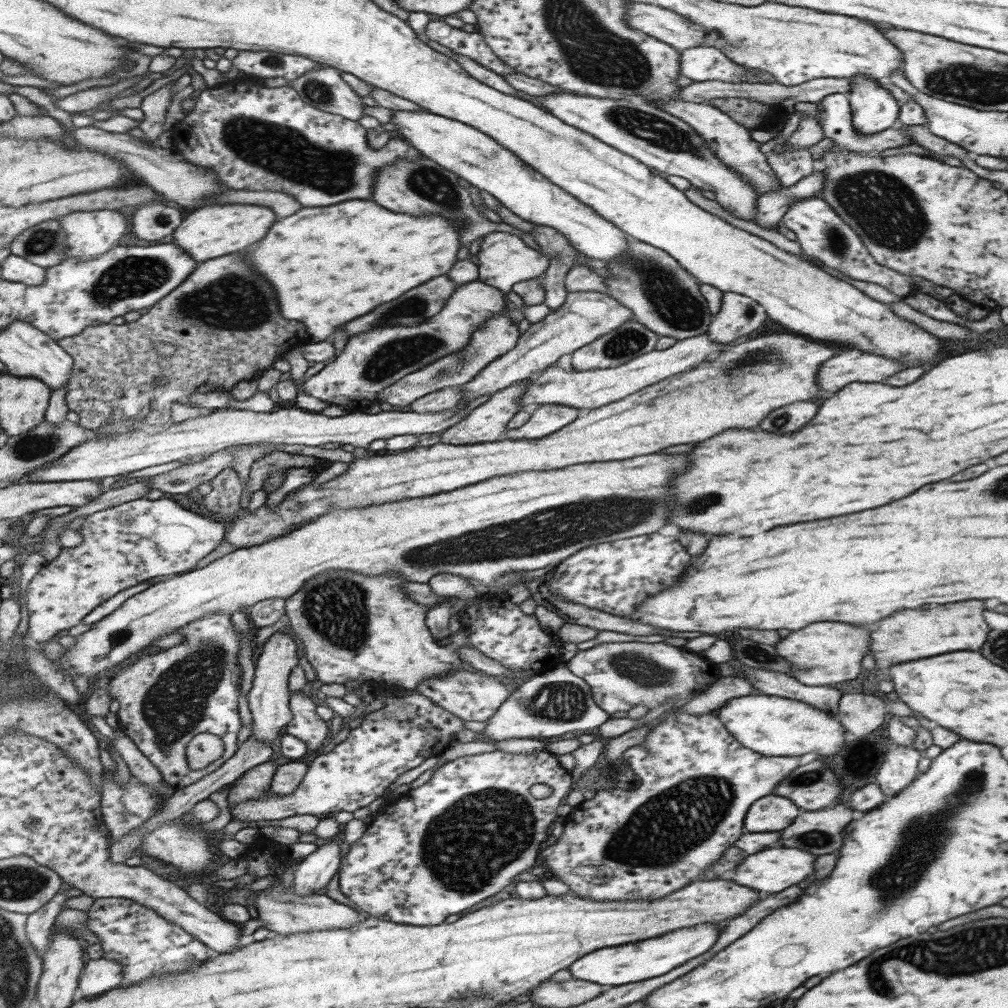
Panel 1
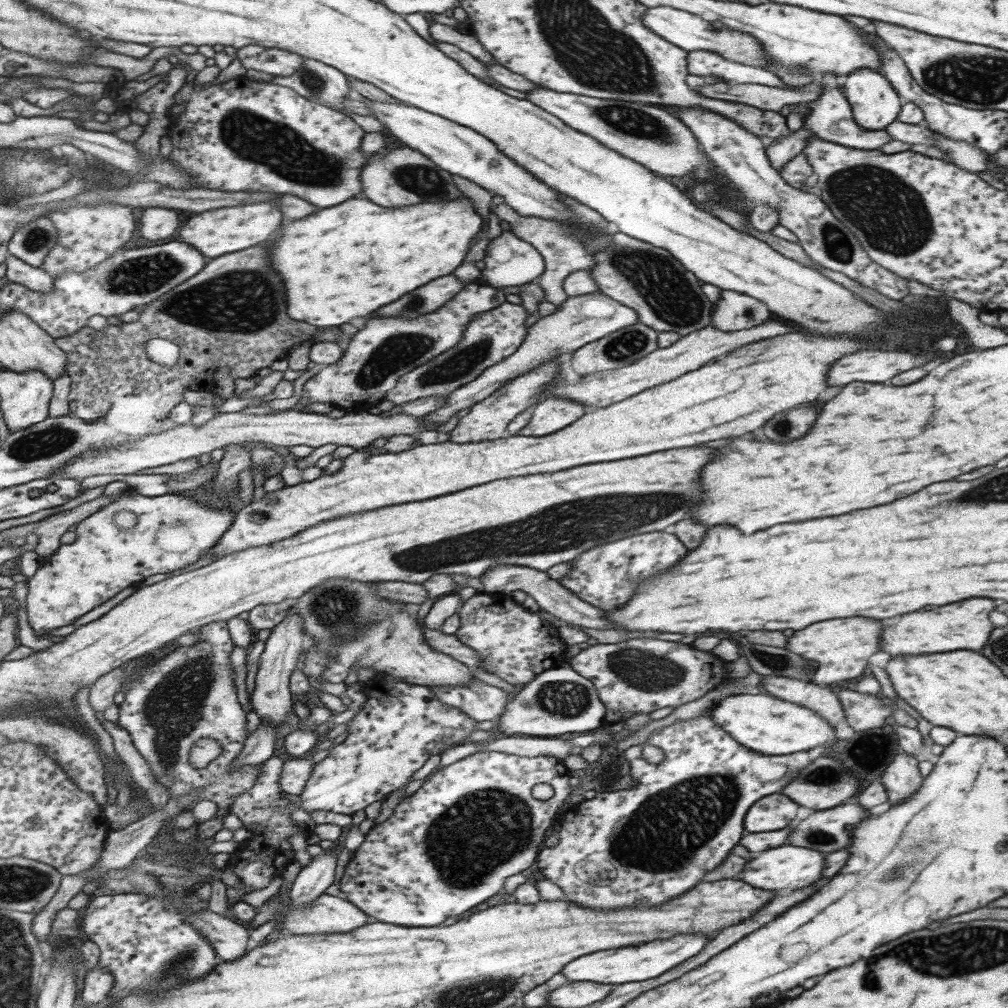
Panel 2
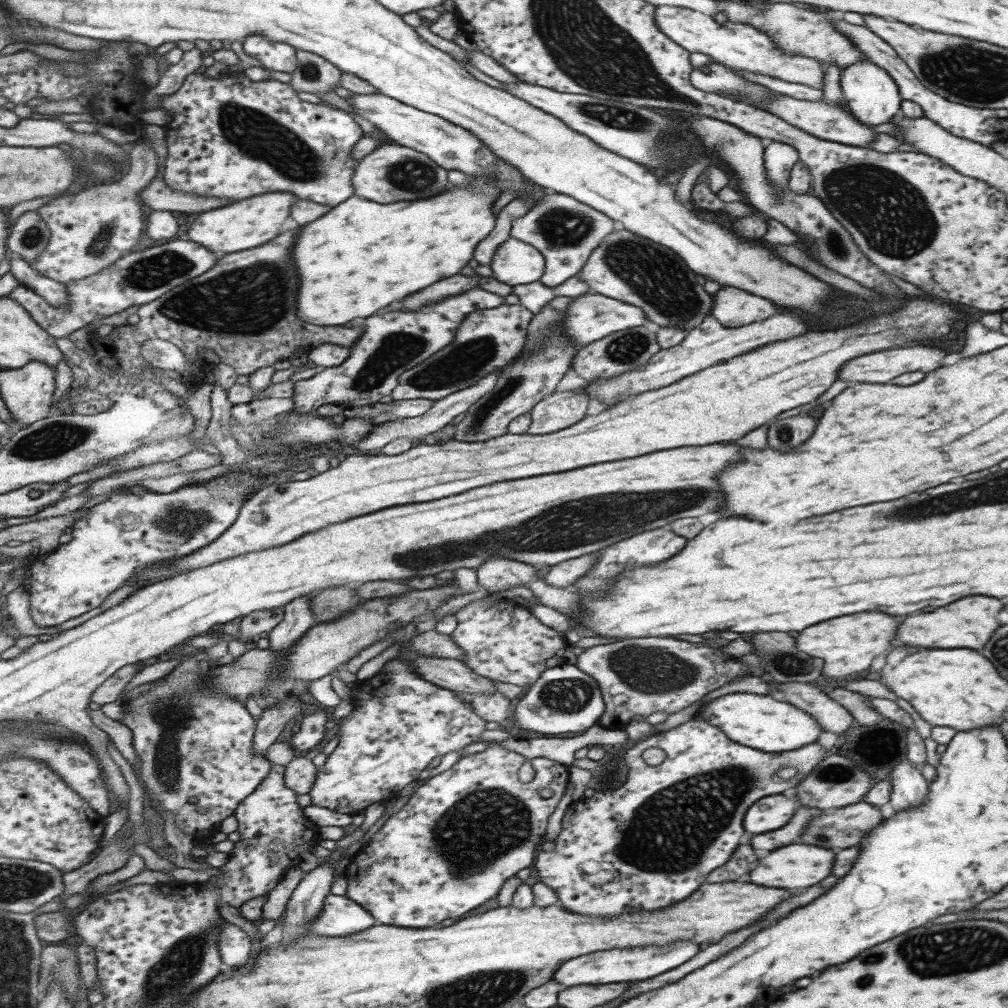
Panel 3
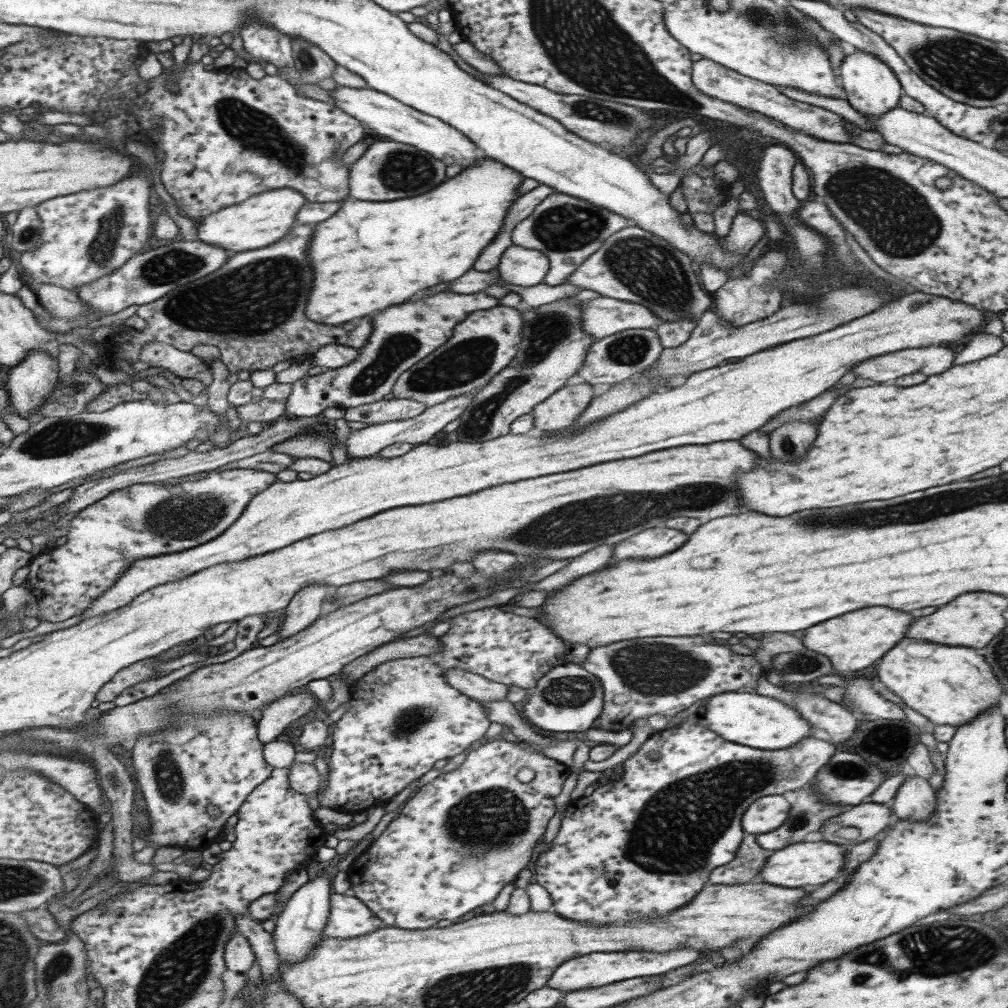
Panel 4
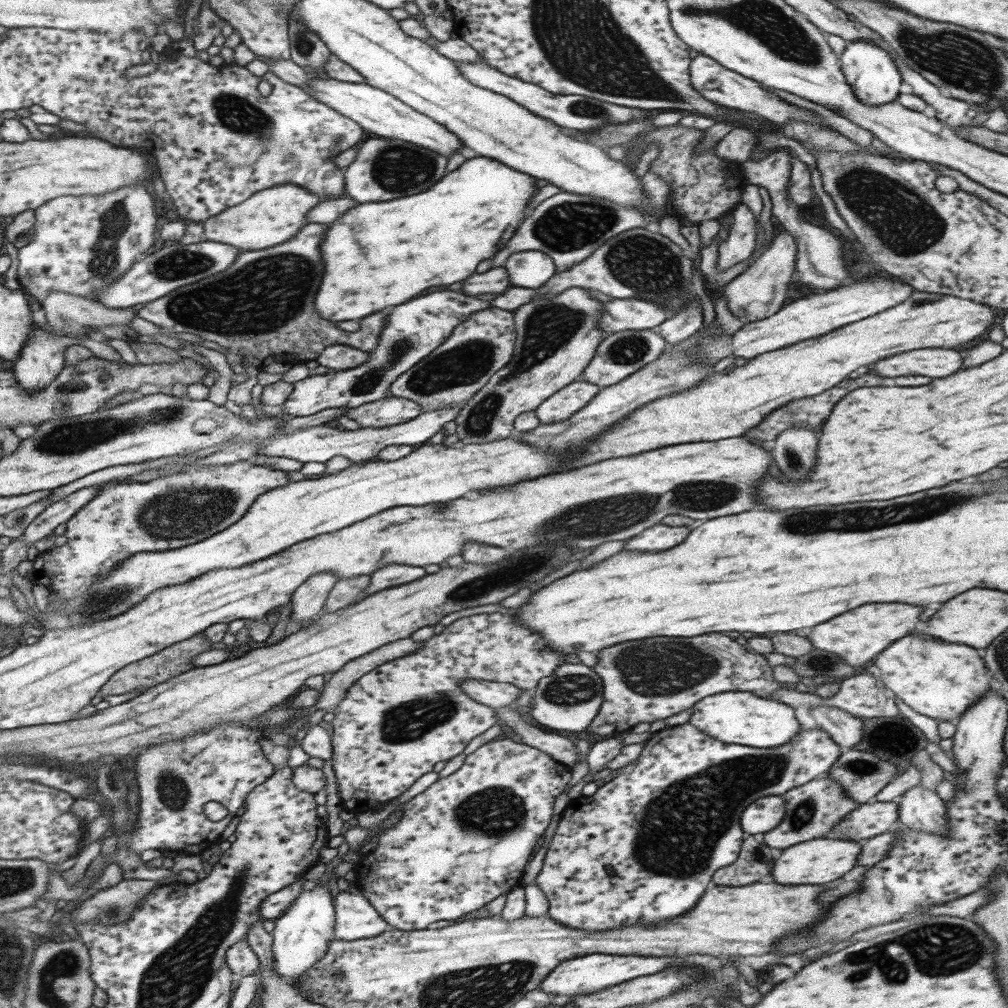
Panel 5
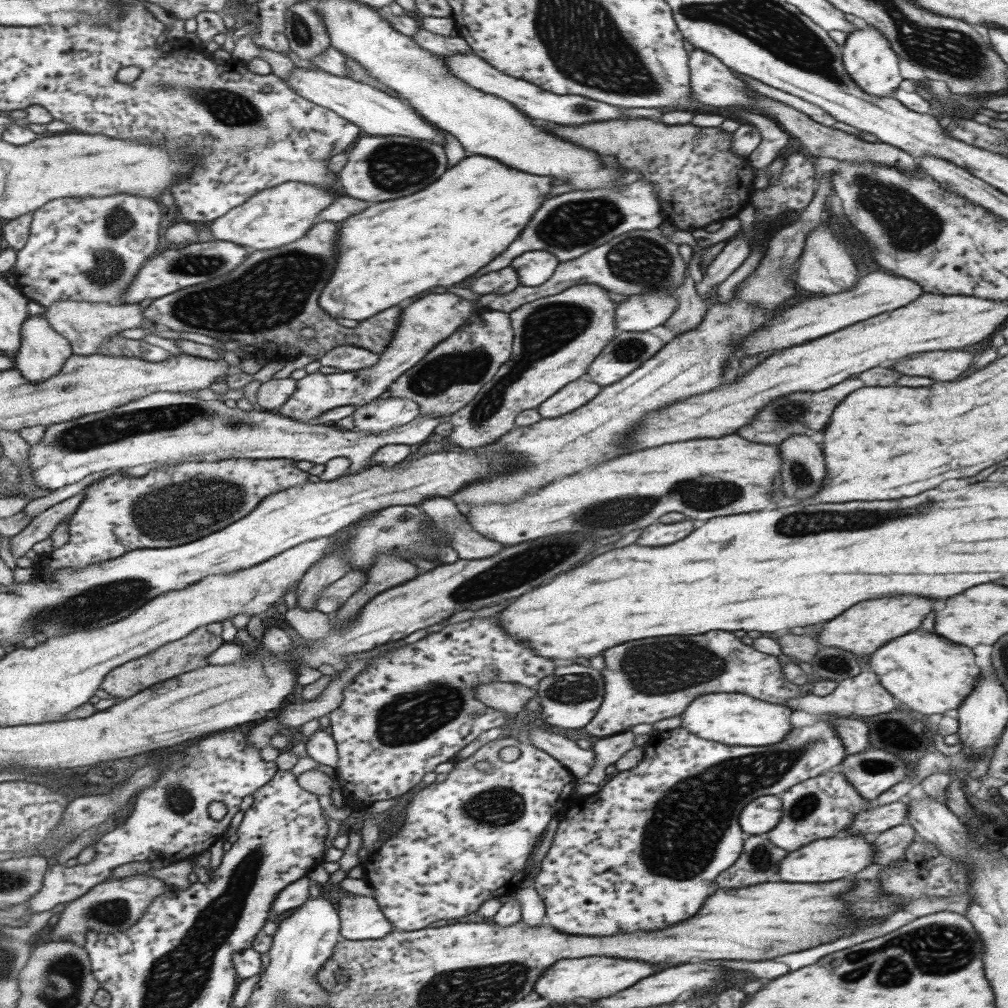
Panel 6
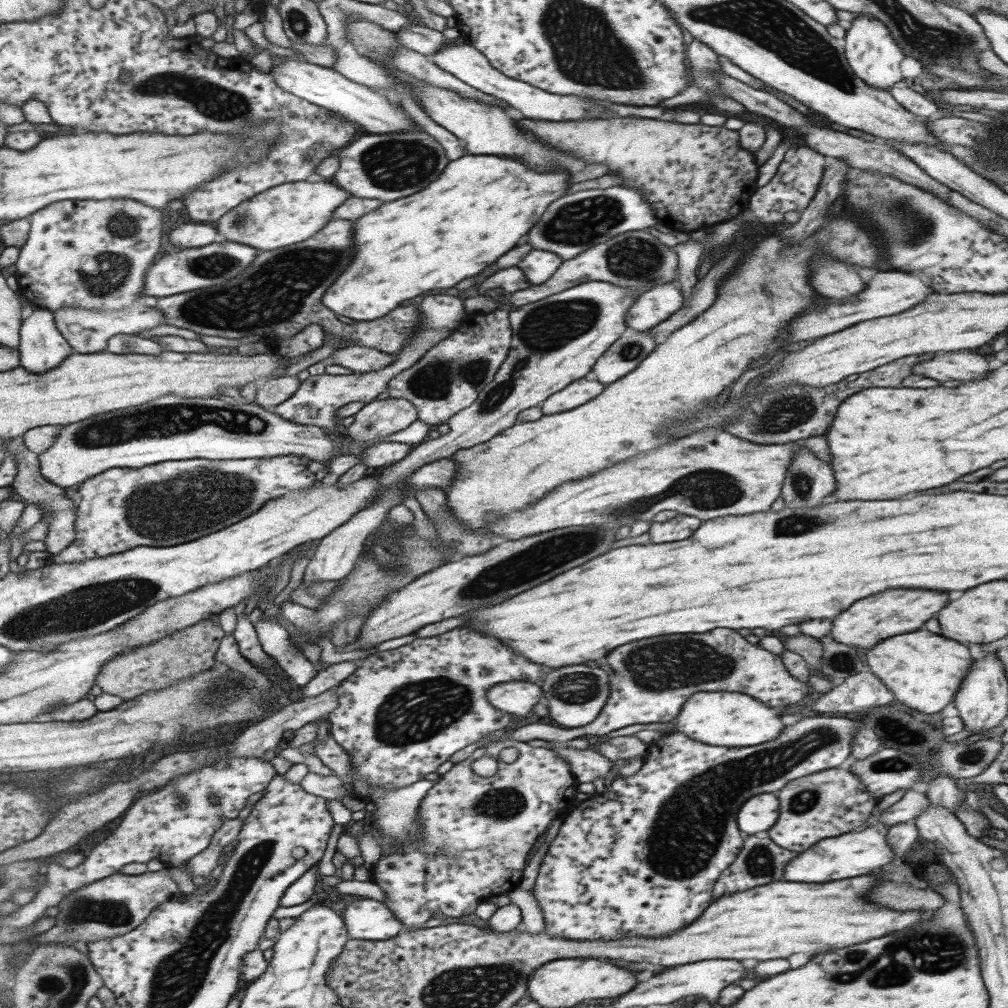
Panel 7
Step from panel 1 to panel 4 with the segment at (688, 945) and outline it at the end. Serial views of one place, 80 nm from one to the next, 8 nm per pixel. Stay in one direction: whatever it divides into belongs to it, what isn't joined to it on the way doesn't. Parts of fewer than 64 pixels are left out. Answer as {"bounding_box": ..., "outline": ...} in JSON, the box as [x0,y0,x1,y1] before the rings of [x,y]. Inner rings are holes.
{"bounding_box":[545,948,697,994],"outline":[[[683,948],[683,950],[673,950],[673,952],[665,952],[665,954],[647,954],[647,952],[619,952],[619,954],[589,954],[585,958],[571,958],[563,962],[555,968],[550,974],[549,982],[545,987],[557,989],[562,994],[571,992],[571,990],[581,990],[585,986],[603,986],[603,984],[611,984],[611,982],[619,982],[619,980],[627,980],[627,978],[639,978],[639,976],[655,976],[655,974],[663,974],[667,970],[691,964],[697,960],[697,952],[691,948]]]}

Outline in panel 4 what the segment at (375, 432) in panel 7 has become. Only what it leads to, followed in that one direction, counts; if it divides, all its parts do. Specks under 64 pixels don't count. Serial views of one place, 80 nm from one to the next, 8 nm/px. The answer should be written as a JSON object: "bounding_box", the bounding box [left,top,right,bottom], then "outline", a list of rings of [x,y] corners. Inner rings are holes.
{"bounding_box":[343,398,427,425],"outline":[[[406,398],[381,399],[377,402],[348,408],[343,417],[347,421],[366,422],[368,425],[375,425],[413,418],[421,414],[425,407],[427,406],[420,402]]]}

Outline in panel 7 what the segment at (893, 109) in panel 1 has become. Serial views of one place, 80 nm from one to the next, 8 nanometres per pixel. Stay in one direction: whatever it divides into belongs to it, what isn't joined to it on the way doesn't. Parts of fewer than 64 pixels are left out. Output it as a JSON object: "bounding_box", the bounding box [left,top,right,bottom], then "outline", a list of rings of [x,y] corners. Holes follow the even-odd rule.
{"bounding_box":[843,14,904,90],"outline":[[[863,14],[855,16],[850,24],[845,25],[843,43],[843,54],[850,66],[851,73],[855,73],[867,86],[885,90],[903,79],[899,63],[904,56],[893,40],[890,30],[886,29],[877,18],[869,18]]]}

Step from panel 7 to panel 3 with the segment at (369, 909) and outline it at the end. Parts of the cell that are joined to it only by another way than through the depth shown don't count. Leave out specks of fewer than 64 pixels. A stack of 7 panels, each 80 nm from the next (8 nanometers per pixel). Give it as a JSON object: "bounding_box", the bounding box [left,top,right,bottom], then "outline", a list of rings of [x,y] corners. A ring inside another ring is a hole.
{"bounding_box":[309,894,377,937],"outline":[[[330,894],[324,912],[312,920],[309,935],[345,937],[363,932],[377,922],[363,905],[345,895]]]}

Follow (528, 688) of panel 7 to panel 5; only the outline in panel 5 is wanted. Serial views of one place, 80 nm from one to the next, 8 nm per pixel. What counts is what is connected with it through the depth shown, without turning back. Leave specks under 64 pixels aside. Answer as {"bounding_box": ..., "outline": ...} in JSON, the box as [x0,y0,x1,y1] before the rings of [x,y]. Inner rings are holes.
{"bounding_box":[460,678,522,709],"outline":[[[474,678],[462,680],[460,687],[471,700],[492,709],[515,706],[514,700],[522,691],[509,683],[475,680]]]}

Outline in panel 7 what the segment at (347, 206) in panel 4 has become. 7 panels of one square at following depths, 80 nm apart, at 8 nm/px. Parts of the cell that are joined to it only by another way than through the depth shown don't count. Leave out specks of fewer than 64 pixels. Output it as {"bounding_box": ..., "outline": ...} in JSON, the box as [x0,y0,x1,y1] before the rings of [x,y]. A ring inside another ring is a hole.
{"bounding_box":[325,156,569,320],"outline":[[[461,156],[449,162],[427,190],[419,190],[397,202],[387,202],[369,212],[369,216],[357,220],[357,258],[345,276],[341,276],[341,282],[325,294],[325,306],[353,320],[375,320],[421,292],[451,288],[459,280],[479,274],[485,266],[495,262],[497,256],[511,250],[551,202],[565,195],[569,186],[567,178],[569,174],[561,168],[535,172],[519,160],[501,156]]]}

